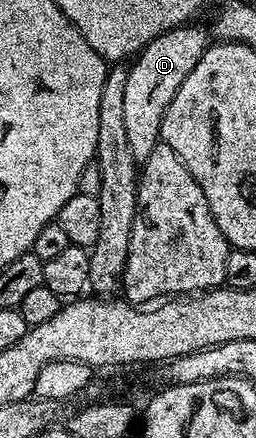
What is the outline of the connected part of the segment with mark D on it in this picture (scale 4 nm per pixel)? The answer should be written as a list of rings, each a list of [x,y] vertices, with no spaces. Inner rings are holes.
[[[195,24],[173,26],[160,36],[150,40],[143,50],[129,63],[124,84],[124,129],[128,135],[128,144],[132,147],[135,158],[145,160],[148,152],[156,148],[162,137],[162,121],[172,96],[184,84],[188,72],[196,68],[196,60],[208,45],[208,30]]]

